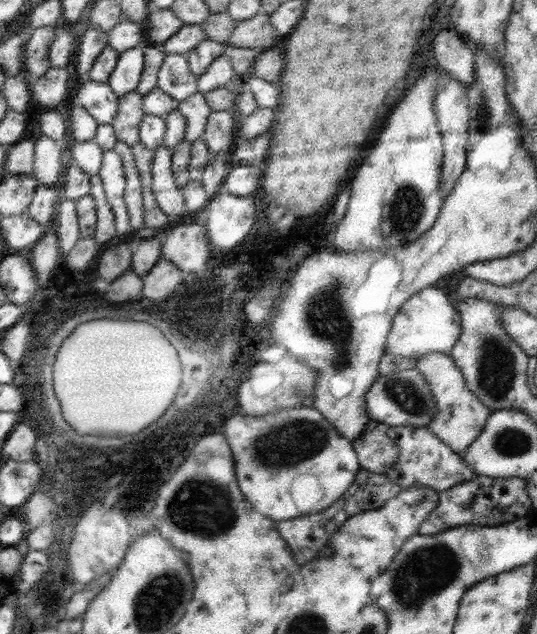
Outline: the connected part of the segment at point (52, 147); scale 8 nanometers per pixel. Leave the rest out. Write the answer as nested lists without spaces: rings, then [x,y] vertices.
[[[41,136],[35,141],[33,175],[38,184],[52,186],[62,173],[63,144],[48,136]]]

